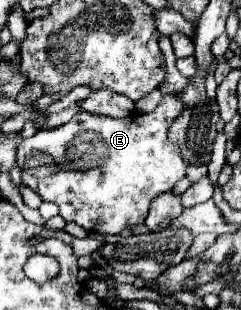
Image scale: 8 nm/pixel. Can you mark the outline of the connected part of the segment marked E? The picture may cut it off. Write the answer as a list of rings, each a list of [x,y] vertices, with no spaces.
[[[166,94],[156,110],[148,114],[132,114],[130,118],[116,120],[106,116],[96,116],[88,112],[78,112],[70,122],[36,132],[18,144],[18,166],[22,168],[22,182],[40,194],[42,200],[54,202],[60,208],[60,216],[66,222],[74,222],[86,230],[96,230],[102,234],[120,234],[130,224],[142,224],[148,216],[148,208],[154,198],[172,190],[172,186],[186,176],[186,164],[176,152],[176,146],[168,144],[166,130],[168,124],[184,108],[178,96]]]

